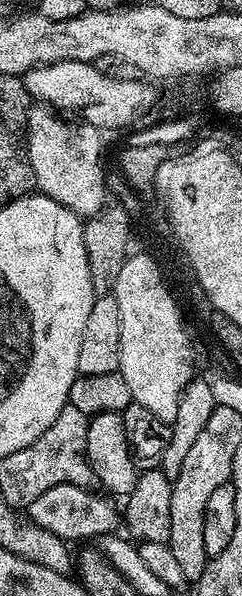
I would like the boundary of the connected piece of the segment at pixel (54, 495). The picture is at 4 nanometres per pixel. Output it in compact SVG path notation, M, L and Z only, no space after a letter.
M59 482L46 488L46 492L38 496L38 500L31 502L26 508L27 517L31 518L34 524L46 528L46 532L54 532L54 536L69 544L80 542L83 538L99 540L111 535L116 525L121 525L122 514L107 493L95 494L94 491L95 489L75 486L69 482Z

